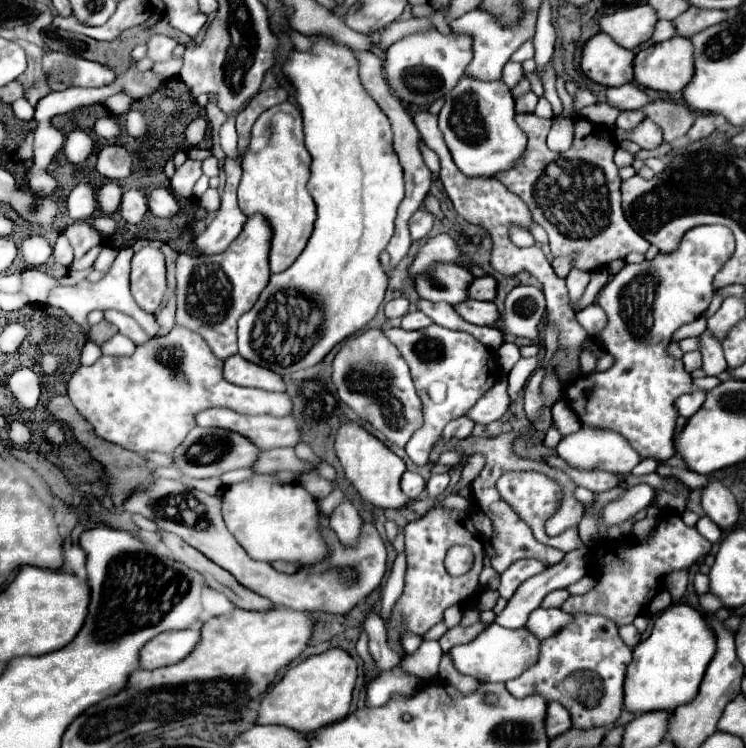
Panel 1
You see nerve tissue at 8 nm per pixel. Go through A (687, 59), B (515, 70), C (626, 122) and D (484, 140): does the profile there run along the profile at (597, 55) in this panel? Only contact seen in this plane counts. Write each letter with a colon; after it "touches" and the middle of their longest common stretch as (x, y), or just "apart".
A: touches (633, 67)
B: apart
C: apart
D: apart

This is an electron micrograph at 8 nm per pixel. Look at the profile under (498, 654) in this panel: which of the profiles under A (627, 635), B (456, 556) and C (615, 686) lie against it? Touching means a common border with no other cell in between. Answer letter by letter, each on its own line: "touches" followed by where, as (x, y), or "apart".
A: apart
B: apart
C: touches (530, 666)

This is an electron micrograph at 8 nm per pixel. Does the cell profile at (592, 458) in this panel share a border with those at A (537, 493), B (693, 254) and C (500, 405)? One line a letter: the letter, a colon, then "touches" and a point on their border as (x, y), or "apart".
A: apart
B: touches (619, 434)
C: apart

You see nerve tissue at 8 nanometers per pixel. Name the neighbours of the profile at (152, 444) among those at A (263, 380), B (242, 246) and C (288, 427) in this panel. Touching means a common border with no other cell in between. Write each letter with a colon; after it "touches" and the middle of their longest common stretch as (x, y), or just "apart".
A: touches (245, 386)
B: touches (203, 340)
C: touches (241, 413)

